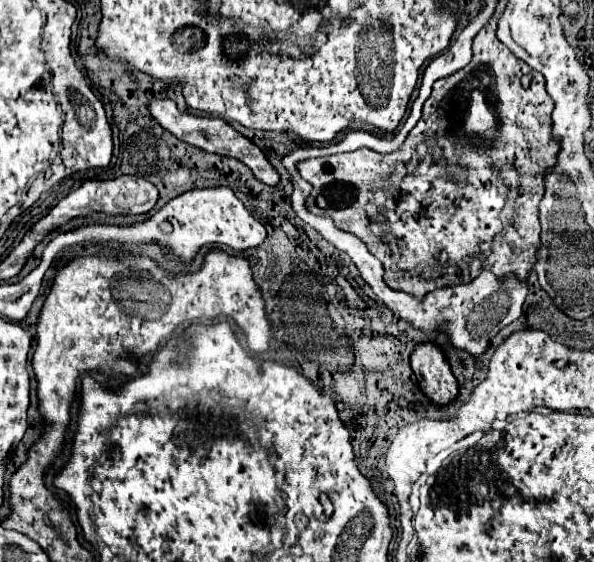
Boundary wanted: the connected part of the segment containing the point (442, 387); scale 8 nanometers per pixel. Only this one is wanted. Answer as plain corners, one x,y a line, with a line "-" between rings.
418,343
412,353
412,371
418,387
436,407
446,407
458,397
458,383
442,349
434,343

